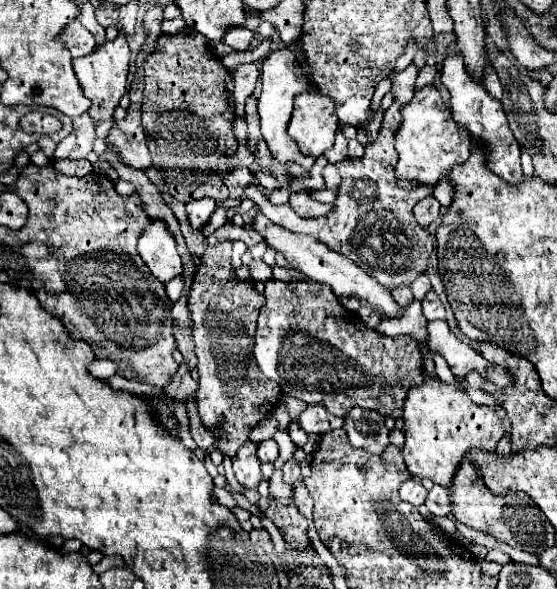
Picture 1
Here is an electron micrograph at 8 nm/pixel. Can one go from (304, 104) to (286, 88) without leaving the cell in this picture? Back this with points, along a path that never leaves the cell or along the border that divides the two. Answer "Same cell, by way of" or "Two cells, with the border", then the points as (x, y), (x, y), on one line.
Two cells, with the border (310, 89), (295, 97), (294, 109), (287, 127), (287, 133), (297, 142), (299, 151), (303, 155), (316, 158)

